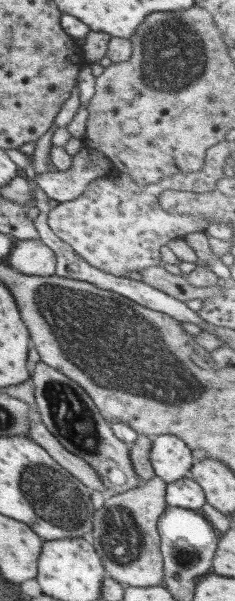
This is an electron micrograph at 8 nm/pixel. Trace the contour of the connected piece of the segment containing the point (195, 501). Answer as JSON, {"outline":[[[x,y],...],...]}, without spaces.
{"outline":[[[189,475],[166,484],[164,501],[170,506],[192,511],[206,503],[203,489]]]}

